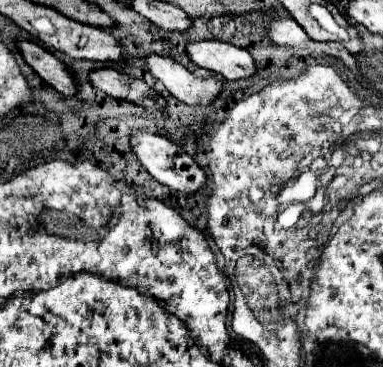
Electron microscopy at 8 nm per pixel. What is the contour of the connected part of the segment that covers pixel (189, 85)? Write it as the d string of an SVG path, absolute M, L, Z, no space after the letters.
M149 53L147 57L143 57L143 63L145 69L155 79L159 79L175 99L187 105L197 105L197 103L209 105L223 89L223 77L215 75L215 77L199 79L193 73L189 73L183 65L179 65L177 61L165 55Z

